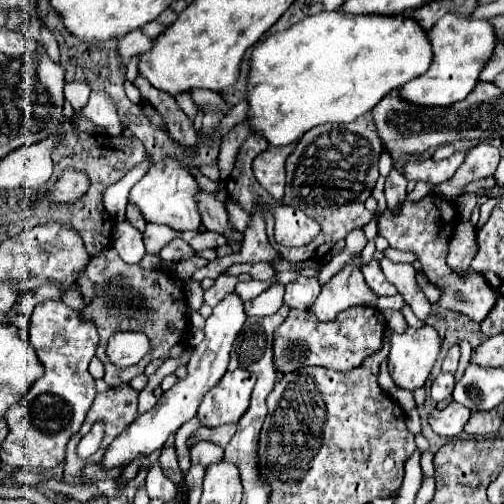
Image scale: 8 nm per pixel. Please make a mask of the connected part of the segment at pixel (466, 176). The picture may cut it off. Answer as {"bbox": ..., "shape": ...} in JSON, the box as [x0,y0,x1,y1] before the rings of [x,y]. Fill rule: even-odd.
{"bbox":[434,143,500,199],"shape":[[[478,143],[478,145],[474,145],[472,149],[466,151],[466,159],[460,165],[460,169],[456,171],[456,175],[446,183],[436,185],[434,193],[444,197],[444,199],[460,197],[460,191],[468,183],[494,175],[498,163],[500,163],[498,149],[494,145],[490,145],[490,143]]]}

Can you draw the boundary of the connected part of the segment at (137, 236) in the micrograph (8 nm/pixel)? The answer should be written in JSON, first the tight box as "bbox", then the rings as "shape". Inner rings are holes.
{"bbox":[112,221,144,263],"shape":[[[128,221],[116,223],[112,247],[118,251],[118,255],[120,255],[126,263],[140,263],[140,259],[144,257],[142,233],[140,233],[138,229],[134,229]]]}

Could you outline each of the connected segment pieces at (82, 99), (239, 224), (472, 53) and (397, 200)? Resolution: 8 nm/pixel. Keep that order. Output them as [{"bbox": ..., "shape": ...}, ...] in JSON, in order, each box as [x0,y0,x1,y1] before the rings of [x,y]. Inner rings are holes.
[{"bbox":[64,81,90,109],"shape":[[[66,81],[64,85],[64,97],[68,101],[74,101],[74,109],[76,109],[76,101],[82,105],[88,103],[88,97],[90,97],[90,85],[84,83],[84,81]]]},{"bbox":[226,197,248,231],"shape":[[[228,197],[226,199],[226,213],[228,213],[228,223],[230,223],[230,227],[234,229],[234,231],[244,231],[246,229],[246,225],[248,225],[248,211],[244,211],[242,207],[240,207],[240,203],[236,203],[232,197]]]},{"bbox":[400,13,496,107],"shape":[[[452,13],[440,17],[428,31],[428,41],[432,43],[432,63],[424,75],[400,87],[400,99],[422,107],[448,107],[466,99],[476,87],[480,71],[496,47],[494,35],[494,27],[488,21],[476,21]]]},{"bbox":[384,169,406,211],"shape":[[[392,169],[392,173],[386,177],[386,183],[384,183],[384,195],[390,211],[398,211],[400,203],[404,203],[406,199],[406,181],[398,181],[398,177],[402,179],[402,175],[396,173],[396,169]]]}]

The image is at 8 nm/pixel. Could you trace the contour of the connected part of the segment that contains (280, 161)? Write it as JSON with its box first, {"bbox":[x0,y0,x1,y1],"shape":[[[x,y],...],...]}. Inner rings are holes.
{"bbox":[254,145,296,201],"shape":[[[296,145],[288,147],[268,147],[262,155],[254,159],[254,177],[260,181],[260,185],[276,199],[280,201],[284,197],[284,161],[290,155],[290,151]]]}

